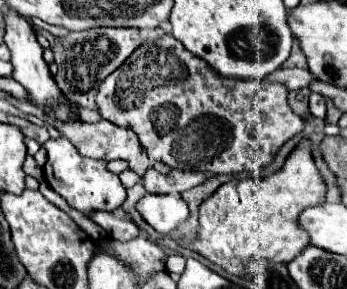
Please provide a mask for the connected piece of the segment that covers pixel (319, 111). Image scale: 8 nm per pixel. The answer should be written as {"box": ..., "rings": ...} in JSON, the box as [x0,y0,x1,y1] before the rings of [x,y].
{"box":[310,93,326,119],"rings":[[[310,93],[310,113],[318,119],[326,117],[326,101],[320,93]]]}

